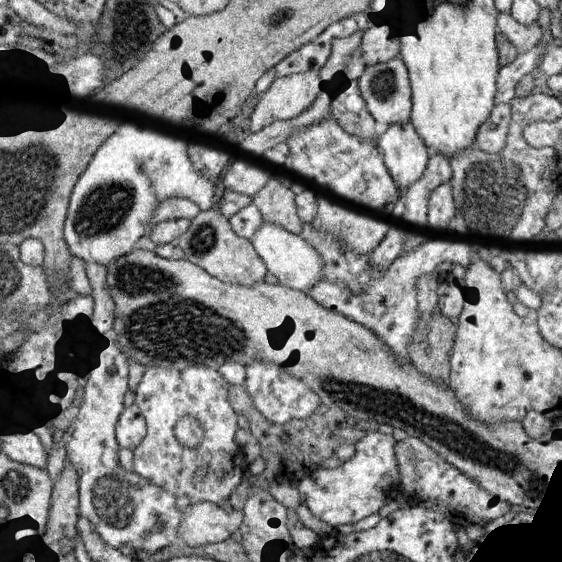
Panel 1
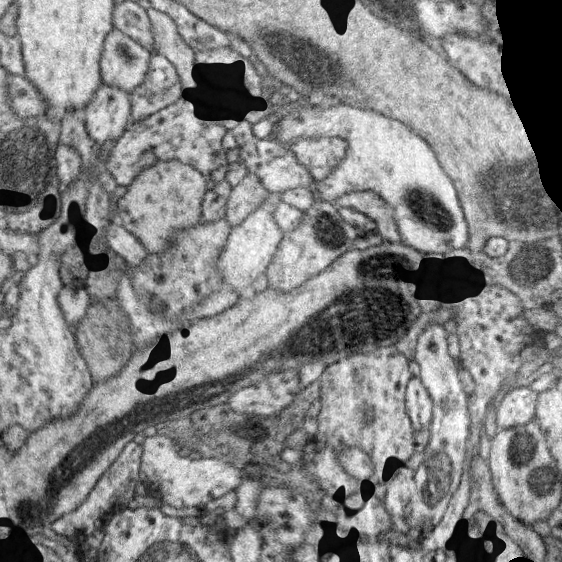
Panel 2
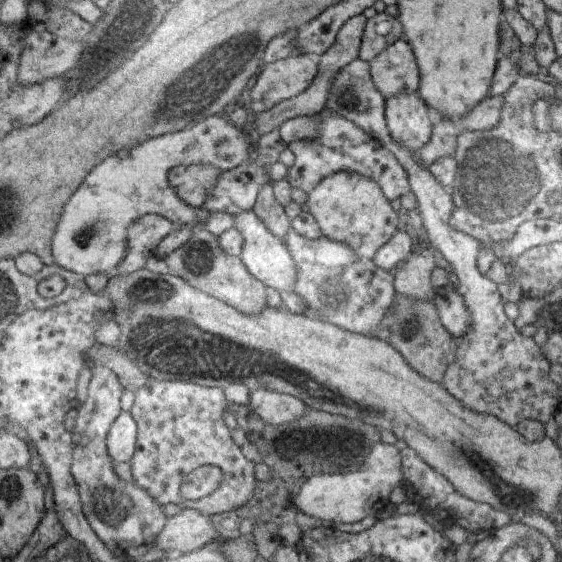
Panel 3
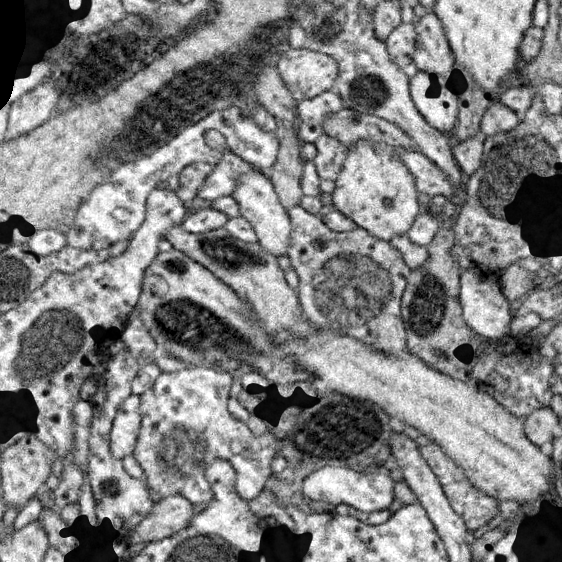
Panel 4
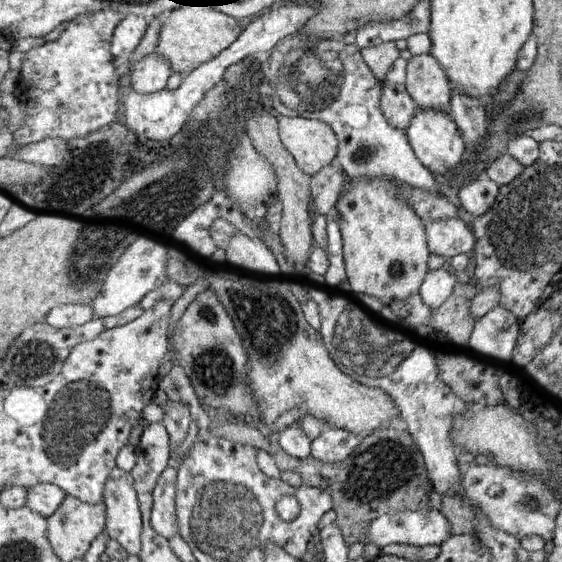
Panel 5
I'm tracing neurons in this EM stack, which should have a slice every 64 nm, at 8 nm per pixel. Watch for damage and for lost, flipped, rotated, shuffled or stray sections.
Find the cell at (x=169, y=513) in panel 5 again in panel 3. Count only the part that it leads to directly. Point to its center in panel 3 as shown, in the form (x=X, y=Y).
(x=123, y=439)

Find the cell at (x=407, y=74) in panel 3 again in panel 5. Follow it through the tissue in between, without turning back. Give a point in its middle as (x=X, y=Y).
(x=426, y=81)

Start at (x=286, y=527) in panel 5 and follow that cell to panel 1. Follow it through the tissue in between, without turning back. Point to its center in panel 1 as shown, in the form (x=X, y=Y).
(x=166, y=396)

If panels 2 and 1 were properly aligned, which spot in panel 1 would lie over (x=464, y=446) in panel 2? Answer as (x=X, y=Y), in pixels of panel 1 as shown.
(x=76, y=475)

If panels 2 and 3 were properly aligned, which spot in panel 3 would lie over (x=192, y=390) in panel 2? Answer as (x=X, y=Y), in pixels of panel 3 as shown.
(x=343, y=392)

